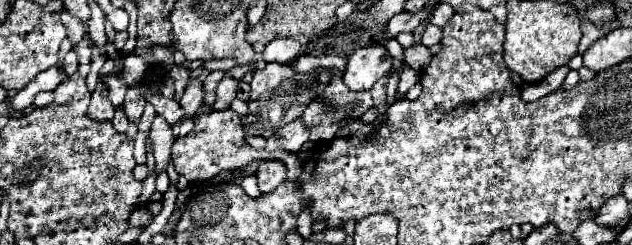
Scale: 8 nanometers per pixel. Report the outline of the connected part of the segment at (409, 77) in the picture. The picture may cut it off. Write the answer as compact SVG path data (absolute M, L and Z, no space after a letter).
M407 67L403 73L401 73L401 81L399 81L399 89L397 89L397 97L395 99L405 99L407 91L419 81L419 73L411 67Z

